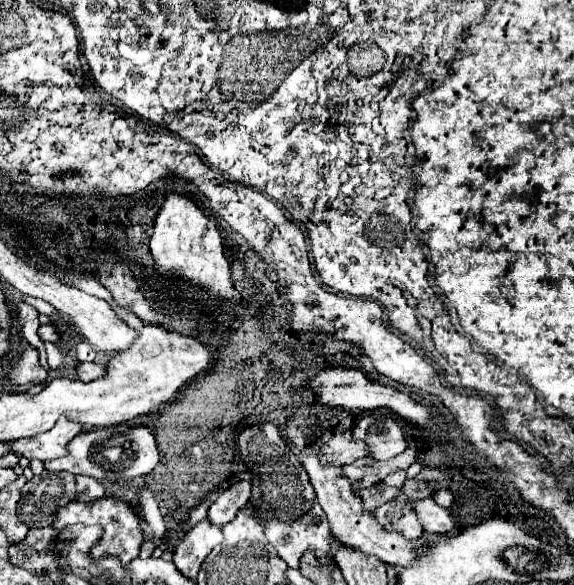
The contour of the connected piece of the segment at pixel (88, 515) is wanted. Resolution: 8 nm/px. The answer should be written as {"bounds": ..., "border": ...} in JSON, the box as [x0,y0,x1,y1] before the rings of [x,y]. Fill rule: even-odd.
{"bounds":[53,497,143,565],"border":[[[103,497],[101,501],[97,503],[79,503],[79,501],[71,501],[67,507],[63,507],[59,513],[57,513],[57,519],[53,523],[53,527],[61,529],[65,525],[71,525],[71,523],[85,523],[85,525],[103,525],[105,533],[103,533],[103,539],[93,547],[93,557],[99,559],[103,555],[115,555],[121,559],[123,565],[127,565],[131,559],[135,559],[139,555],[139,547],[143,543],[143,533],[141,533],[141,517],[123,501],[115,501],[115,499],[107,499]]]}

